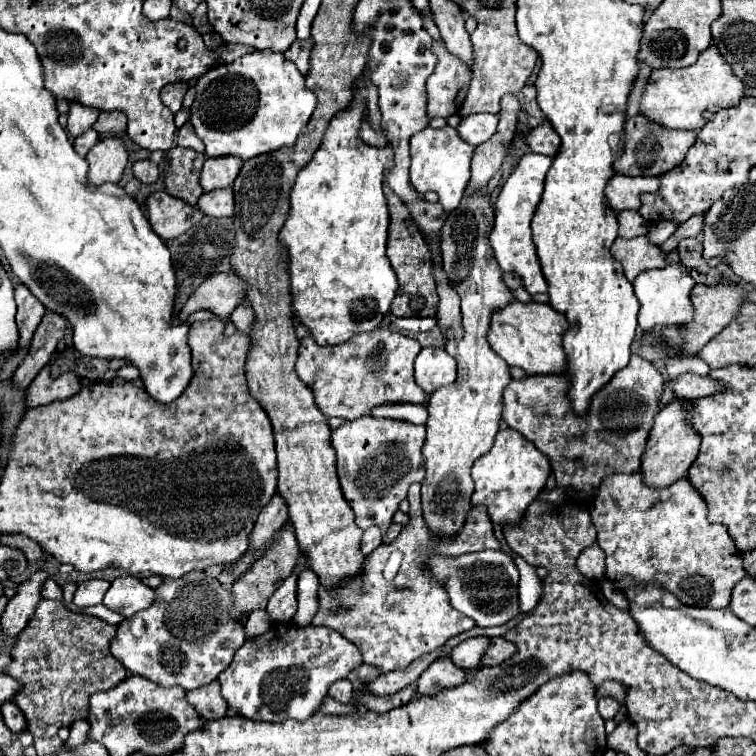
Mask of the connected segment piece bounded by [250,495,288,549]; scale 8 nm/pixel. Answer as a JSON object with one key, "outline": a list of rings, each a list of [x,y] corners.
{"outline":[[[274,495],[270,503],[262,509],[252,533],[250,533],[250,549],[262,547],[270,537],[276,535],[276,531],[288,521],[288,507],[282,497]]]}

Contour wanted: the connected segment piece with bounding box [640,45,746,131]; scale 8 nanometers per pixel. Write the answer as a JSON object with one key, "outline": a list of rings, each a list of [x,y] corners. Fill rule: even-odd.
{"outline":[[[710,45],[694,65],[682,69],[656,69],[650,75],[650,81],[644,89],[640,101],[640,113],[648,119],[670,127],[670,129],[692,129],[700,131],[706,119],[702,117],[704,111],[720,111],[724,107],[734,107],[744,97],[744,81],[734,75],[732,67],[720,55],[718,47]]]}

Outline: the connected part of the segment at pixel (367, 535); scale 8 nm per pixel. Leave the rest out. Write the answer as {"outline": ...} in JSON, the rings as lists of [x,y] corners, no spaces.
{"outline":[[[368,527],[364,531],[364,537],[362,537],[362,553],[364,555],[370,555],[378,545],[382,543],[382,529],[380,527]]]}

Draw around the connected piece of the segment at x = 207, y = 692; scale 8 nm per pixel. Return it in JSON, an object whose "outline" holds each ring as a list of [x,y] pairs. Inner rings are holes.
{"outline":[[[208,683],[206,687],[198,687],[194,691],[186,691],[188,703],[200,713],[204,721],[214,721],[226,715],[228,703],[220,695],[220,683]]]}

